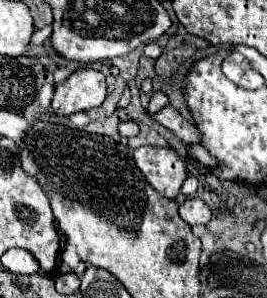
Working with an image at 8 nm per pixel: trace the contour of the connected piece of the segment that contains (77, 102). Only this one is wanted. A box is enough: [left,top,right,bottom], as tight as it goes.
[53,66,105,116]

